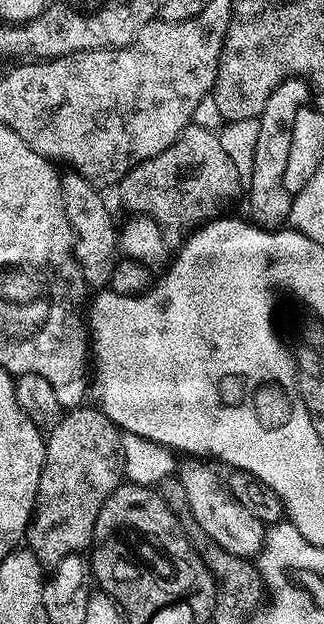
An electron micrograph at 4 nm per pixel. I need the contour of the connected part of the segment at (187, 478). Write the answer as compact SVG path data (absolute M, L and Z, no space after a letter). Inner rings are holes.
M185 461L182 465L179 478L187 493L187 505L195 521L199 521L199 529L203 529L203 533L207 533L215 545L227 549L227 553L235 557L252 560L260 554L265 544L266 524L261 523L259 517L251 517L251 513L247 513L247 509L235 501L222 476L220 479L209 466L205 461Z

